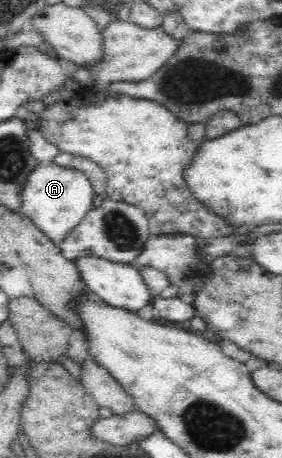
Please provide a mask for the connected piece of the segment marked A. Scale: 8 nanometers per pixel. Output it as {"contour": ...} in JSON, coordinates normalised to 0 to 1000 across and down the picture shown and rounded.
{"contour":[[[121,358],[121,373],[106,373],[99,391],[71,417],[74,461],[149,502],[195,533],[220,531],[234,513],[262,500],[319,461],[333,410],[305,380],[287,373],[213,365],[199,358]]]}

